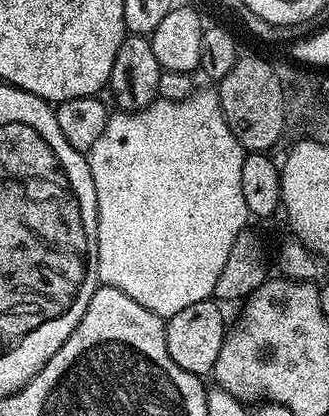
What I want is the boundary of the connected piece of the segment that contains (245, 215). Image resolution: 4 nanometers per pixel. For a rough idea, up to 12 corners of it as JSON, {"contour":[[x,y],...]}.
{"contour":[[217,90],[111,114],[99,284],[211,298],[250,210]]}

